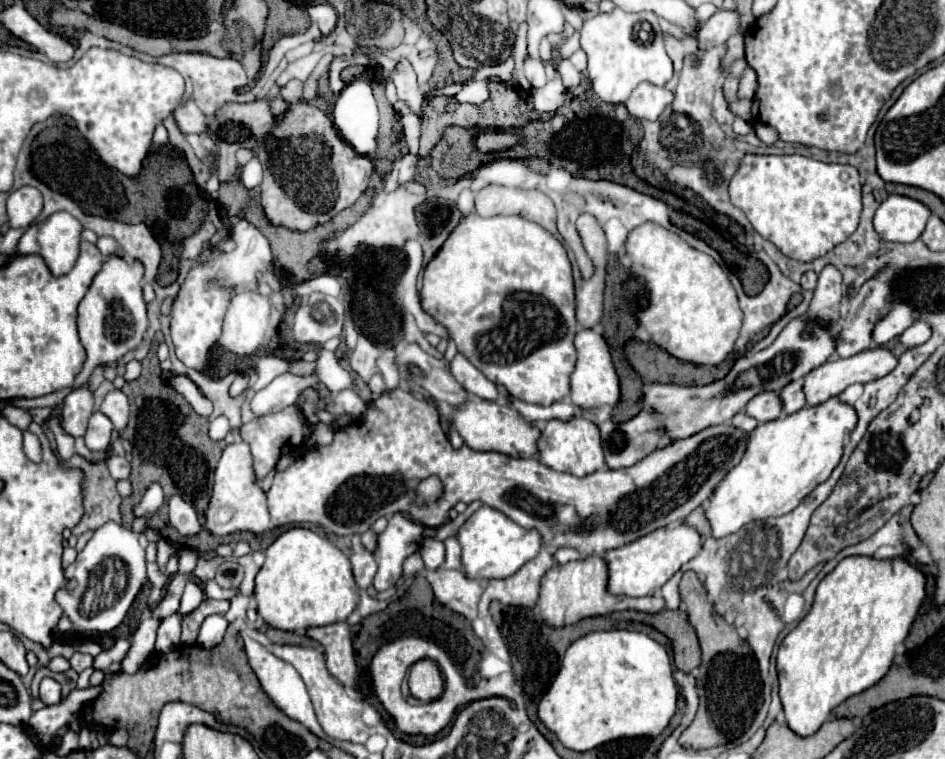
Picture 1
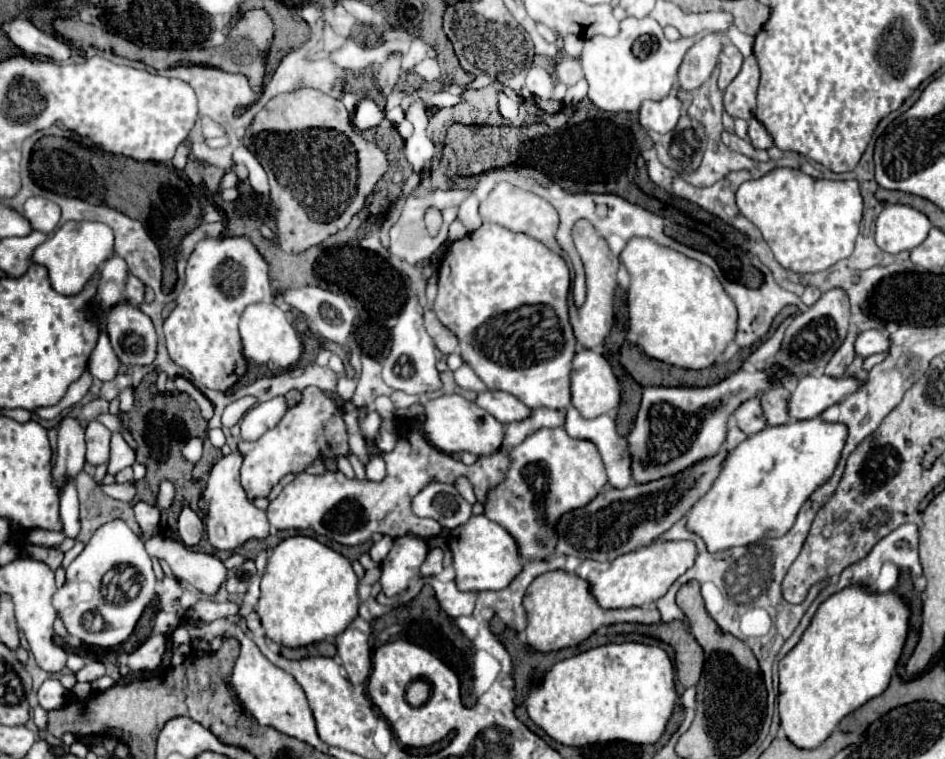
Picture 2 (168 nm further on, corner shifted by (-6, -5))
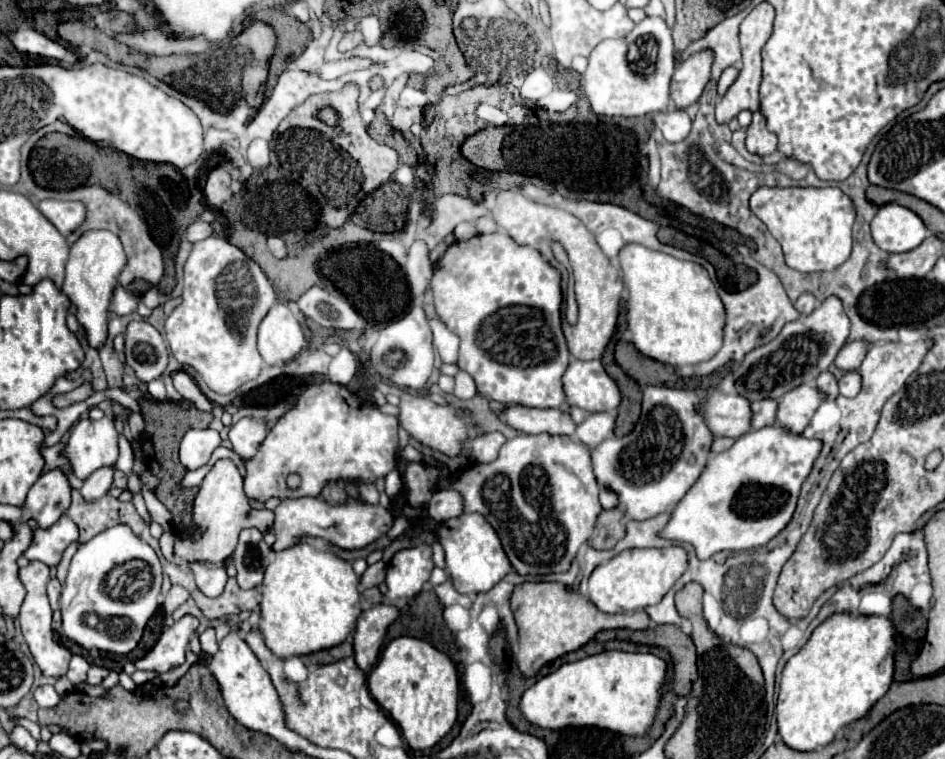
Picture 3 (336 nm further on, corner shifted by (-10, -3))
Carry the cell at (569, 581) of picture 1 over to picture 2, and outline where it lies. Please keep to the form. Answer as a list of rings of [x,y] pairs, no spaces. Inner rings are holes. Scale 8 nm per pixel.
[[[561,569],[547,571],[529,585],[525,595],[525,609],[529,617],[527,643],[537,651],[555,651],[555,649],[579,645],[603,625],[625,623],[625,621],[649,625],[661,621],[661,613],[657,611],[657,607],[653,607],[653,611],[651,607],[631,607],[631,609],[617,609],[617,611],[603,609],[597,603],[589,581]]]

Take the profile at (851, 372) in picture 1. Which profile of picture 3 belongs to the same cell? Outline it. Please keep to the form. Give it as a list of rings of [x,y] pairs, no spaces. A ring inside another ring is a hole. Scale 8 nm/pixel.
[[[799,385],[779,399],[777,425],[783,427],[787,433],[797,435],[809,425],[813,413],[821,403],[823,403],[823,395],[819,395],[815,387]]]

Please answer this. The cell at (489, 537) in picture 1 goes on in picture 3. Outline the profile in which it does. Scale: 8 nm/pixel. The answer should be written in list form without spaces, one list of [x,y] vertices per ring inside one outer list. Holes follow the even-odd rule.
[[[463,513],[459,517],[439,523],[437,537],[445,551],[447,573],[459,593],[465,593],[465,595],[485,593],[495,583],[499,583],[499,579],[503,579],[503,575],[511,573],[511,563],[507,563],[507,557],[503,555],[499,537],[495,535],[493,527],[479,513]]]

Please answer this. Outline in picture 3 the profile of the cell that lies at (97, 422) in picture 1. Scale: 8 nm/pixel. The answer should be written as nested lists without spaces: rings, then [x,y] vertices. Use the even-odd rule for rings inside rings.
[[[107,417],[101,421],[87,419],[85,435],[77,435],[77,423],[71,429],[71,435],[65,443],[65,457],[71,465],[71,471],[79,479],[87,479],[93,471],[101,467],[113,467],[119,455],[119,433],[115,423]]]

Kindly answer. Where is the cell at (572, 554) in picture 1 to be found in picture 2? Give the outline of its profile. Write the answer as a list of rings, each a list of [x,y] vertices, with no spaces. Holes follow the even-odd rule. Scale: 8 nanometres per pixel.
[[[655,541],[637,551],[619,555],[613,561],[599,563],[593,559],[581,561],[575,573],[587,579],[593,587],[595,599],[605,609],[621,607],[643,607],[661,599],[669,587],[681,577],[697,559],[697,545],[693,541]]]

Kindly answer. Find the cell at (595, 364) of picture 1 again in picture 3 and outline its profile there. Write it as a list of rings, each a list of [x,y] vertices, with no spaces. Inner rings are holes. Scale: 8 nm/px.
[[[571,359],[565,375],[563,375],[563,391],[567,397],[567,403],[571,407],[581,407],[589,413],[597,411],[615,411],[621,403],[619,389],[615,381],[605,373],[601,361],[591,361],[591,363],[579,363],[579,359]]]

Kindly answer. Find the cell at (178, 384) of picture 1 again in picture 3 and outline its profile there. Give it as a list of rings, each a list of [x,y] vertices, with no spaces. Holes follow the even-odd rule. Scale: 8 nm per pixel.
[[[185,371],[173,373],[173,385],[181,393],[181,397],[185,401],[189,401],[195,409],[199,409],[199,411],[211,411],[213,409],[211,401],[199,391],[199,387],[195,385],[195,381]]]

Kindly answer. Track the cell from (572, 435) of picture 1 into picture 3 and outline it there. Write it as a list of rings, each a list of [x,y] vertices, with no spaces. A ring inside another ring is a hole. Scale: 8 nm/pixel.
[[[519,435],[499,449],[499,457],[491,463],[471,463],[449,483],[461,493],[465,513],[483,515],[497,531],[503,551],[517,575],[549,575],[569,571],[577,551],[595,531],[601,513],[599,483],[595,483],[589,449],[565,435]]]

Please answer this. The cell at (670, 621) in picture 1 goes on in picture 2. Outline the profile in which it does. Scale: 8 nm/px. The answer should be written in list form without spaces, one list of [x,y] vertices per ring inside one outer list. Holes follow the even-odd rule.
[[[683,621],[671,623],[655,623],[655,625],[639,625],[639,623],[623,623],[619,625],[619,633],[643,633],[655,639],[669,643],[675,649],[675,669],[677,679],[683,687],[697,685],[703,671],[703,649],[697,639],[683,627]]]

